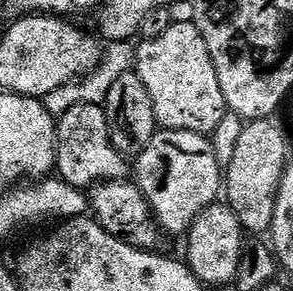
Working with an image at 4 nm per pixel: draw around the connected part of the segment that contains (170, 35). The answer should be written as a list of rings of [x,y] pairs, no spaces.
[[[173,23],[141,48],[136,48],[135,71],[136,67],[136,78],[144,85],[145,94],[153,105],[154,120],[165,129],[209,133],[227,115],[221,88],[223,80],[215,73],[215,61],[196,23]]]

